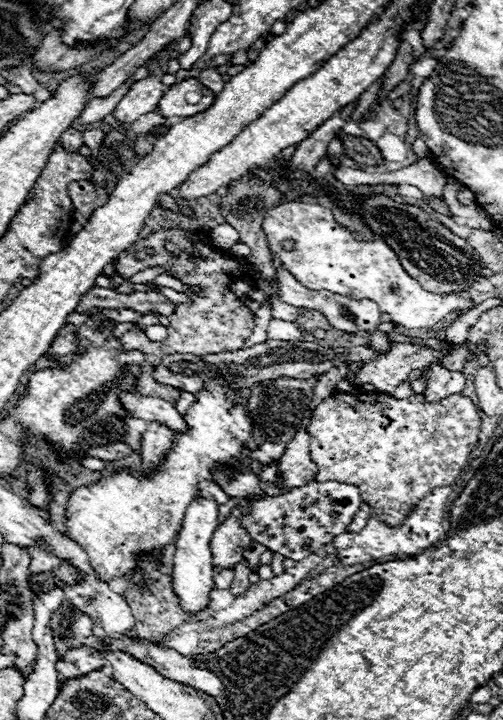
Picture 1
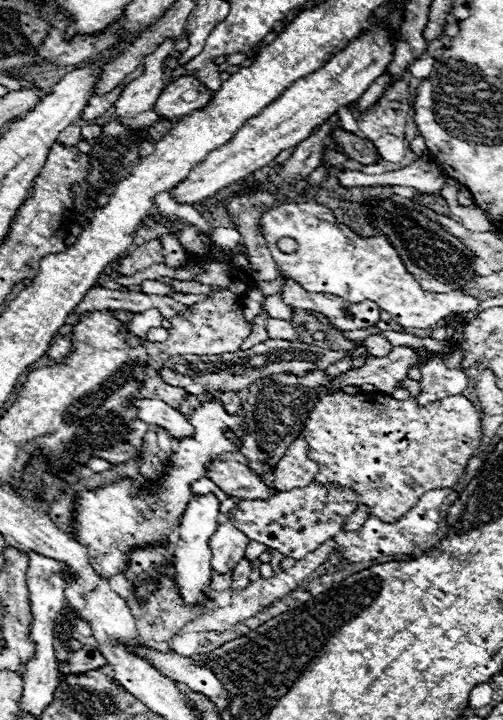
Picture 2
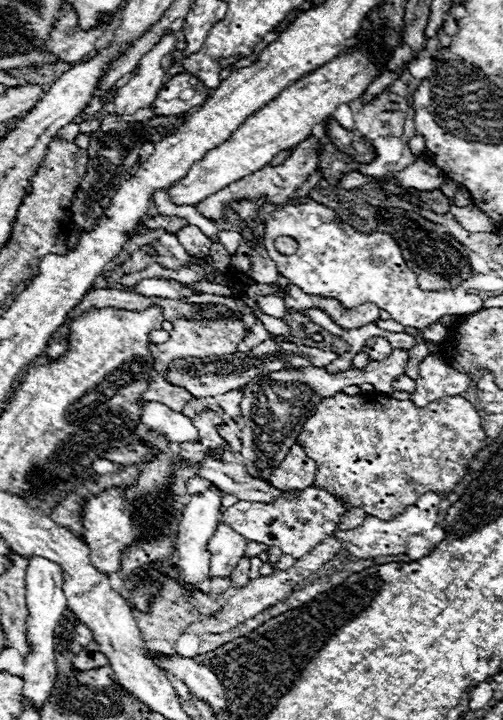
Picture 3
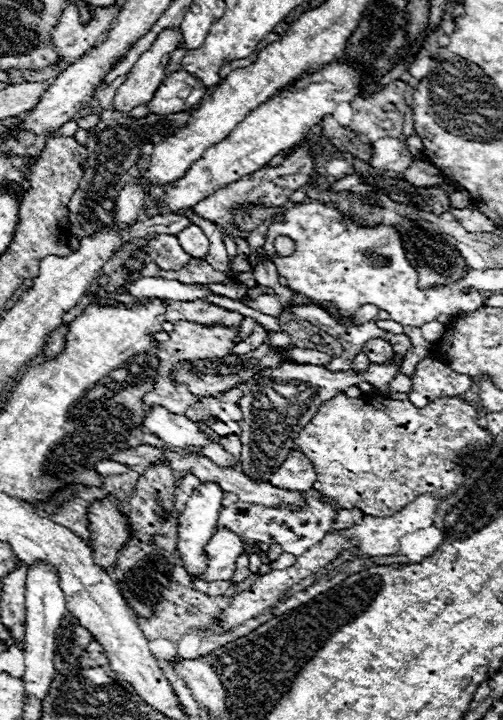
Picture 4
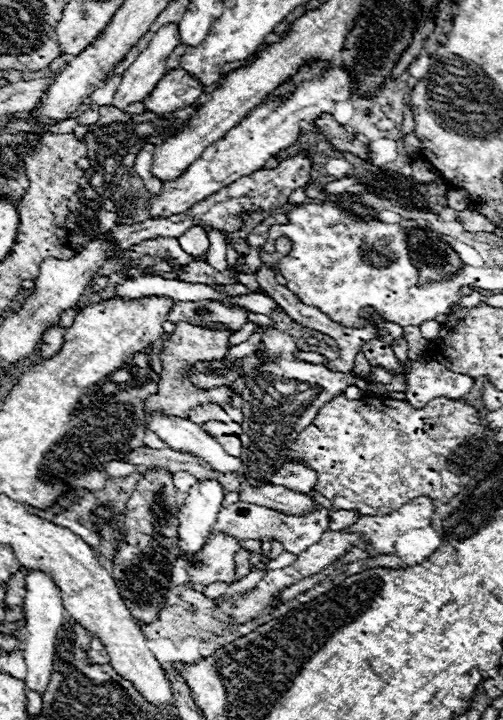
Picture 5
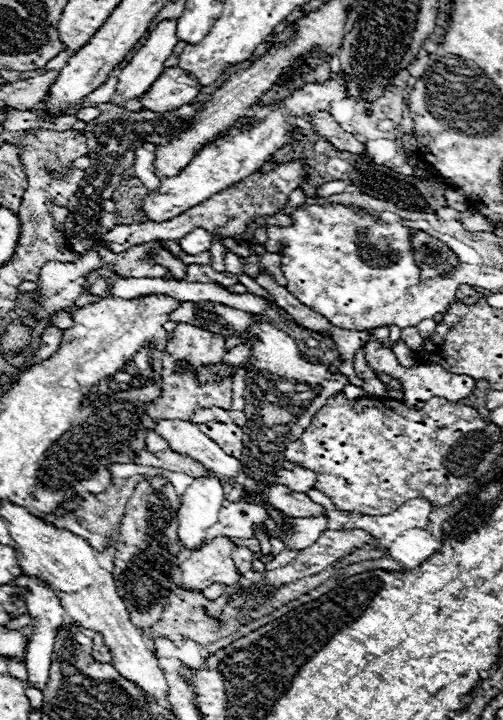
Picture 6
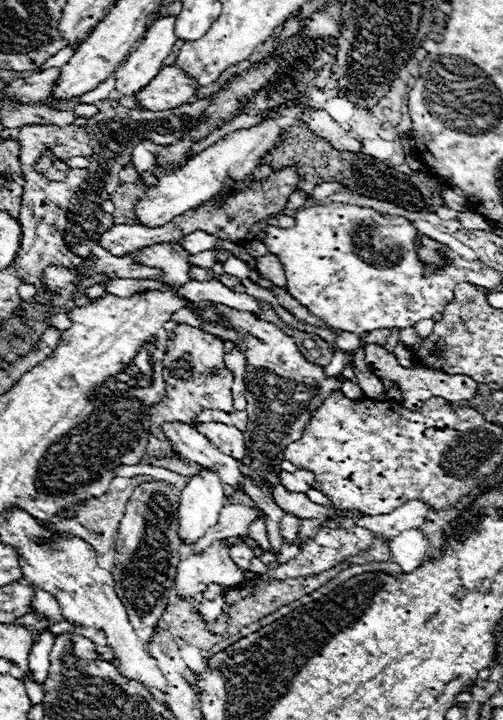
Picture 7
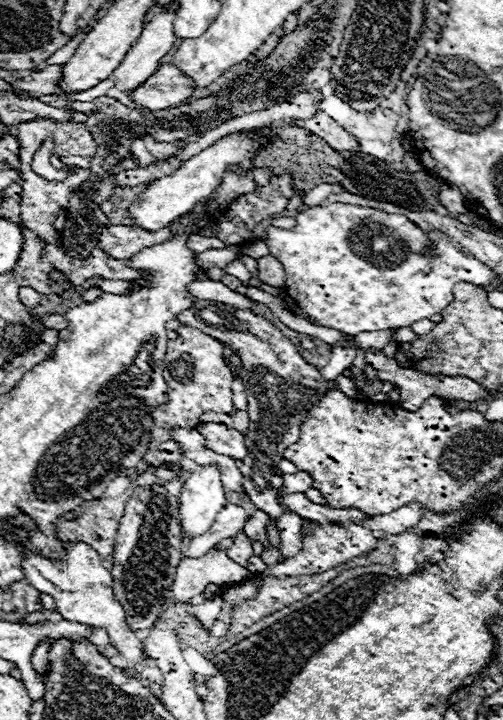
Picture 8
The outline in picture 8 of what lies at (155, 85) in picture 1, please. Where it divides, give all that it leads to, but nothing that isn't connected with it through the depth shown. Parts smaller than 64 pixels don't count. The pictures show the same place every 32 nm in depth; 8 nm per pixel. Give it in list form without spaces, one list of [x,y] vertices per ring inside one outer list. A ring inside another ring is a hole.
[[[154,6],[148,16],[146,16],[146,24],[142,30],[142,36],[134,42],[134,46],[128,50],[128,54],[124,56],[122,64],[114,70],[114,78],[116,78],[116,88],[120,92],[132,92],[132,88],[138,88],[140,84],[144,84],[144,80],[148,80],[148,76],[152,76],[152,72],[156,72],[156,68],[160,66],[160,60],[168,54],[168,50],[174,46],[176,42],[176,34],[174,34],[174,12],[164,10],[162,6]]]

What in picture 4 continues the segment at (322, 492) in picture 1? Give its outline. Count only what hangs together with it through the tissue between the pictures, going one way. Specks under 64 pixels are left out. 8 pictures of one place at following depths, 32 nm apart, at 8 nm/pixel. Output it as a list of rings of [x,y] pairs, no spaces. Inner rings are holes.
[[[310,488],[308,492],[302,492],[306,504],[298,510],[290,508],[272,508],[262,504],[248,504],[248,502],[236,502],[228,508],[220,510],[218,526],[226,526],[244,540],[264,542],[264,544],[278,544],[284,552],[302,556],[308,548],[318,544],[328,532],[332,532],[332,524],[336,522],[336,514],[342,508],[336,508],[328,496],[324,496],[320,490]]]

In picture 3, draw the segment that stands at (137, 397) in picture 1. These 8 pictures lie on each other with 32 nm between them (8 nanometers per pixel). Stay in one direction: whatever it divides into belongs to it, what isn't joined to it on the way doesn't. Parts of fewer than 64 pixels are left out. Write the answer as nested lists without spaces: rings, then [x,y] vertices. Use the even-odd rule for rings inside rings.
[[[140,402],[140,406],[142,406],[140,420],[148,428],[164,432],[170,442],[180,444],[184,440],[196,440],[198,438],[194,424],[184,414],[170,410],[162,402]]]

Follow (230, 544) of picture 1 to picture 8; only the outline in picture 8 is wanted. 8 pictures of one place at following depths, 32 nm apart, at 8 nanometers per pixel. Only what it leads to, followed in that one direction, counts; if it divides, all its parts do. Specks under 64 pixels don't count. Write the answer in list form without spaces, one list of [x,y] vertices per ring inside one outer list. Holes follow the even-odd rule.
[[[212,548],[202,558],[184,558],[176,568],[172,584],[174,598],[188,602],[192,596],[202,594],[208,584],[238,584],[246,580],[248,570],[228,558],[226,550]]]

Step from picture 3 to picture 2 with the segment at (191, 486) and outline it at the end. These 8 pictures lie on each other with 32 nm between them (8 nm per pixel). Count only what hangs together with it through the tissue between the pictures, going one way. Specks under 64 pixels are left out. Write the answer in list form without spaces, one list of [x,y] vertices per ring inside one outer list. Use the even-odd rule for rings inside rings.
[[[201,478],[192,484],[192,493],[194,494],[208,494],[208,492],[212,492],[216,498],[220,498],[222,502],[228,498],[212,480],[208,480],[208,478]]]

